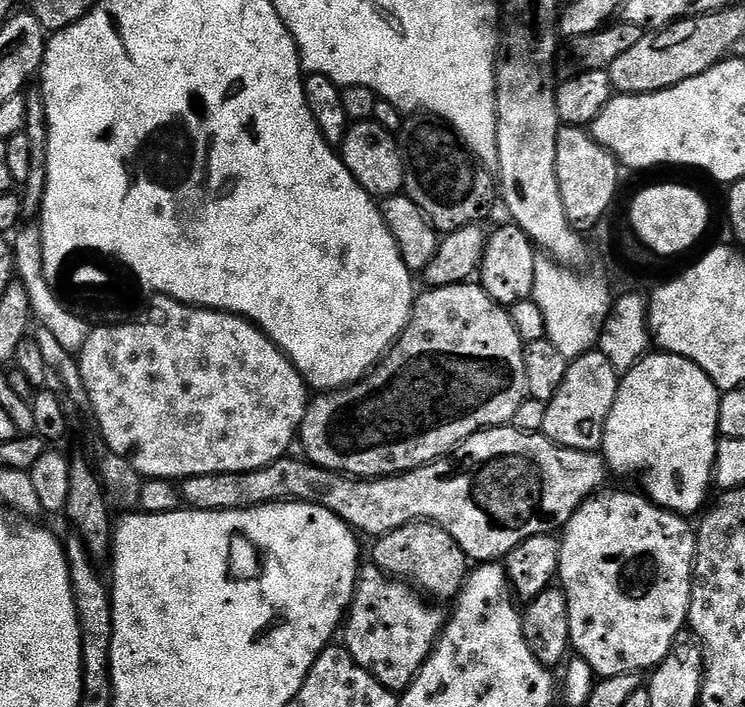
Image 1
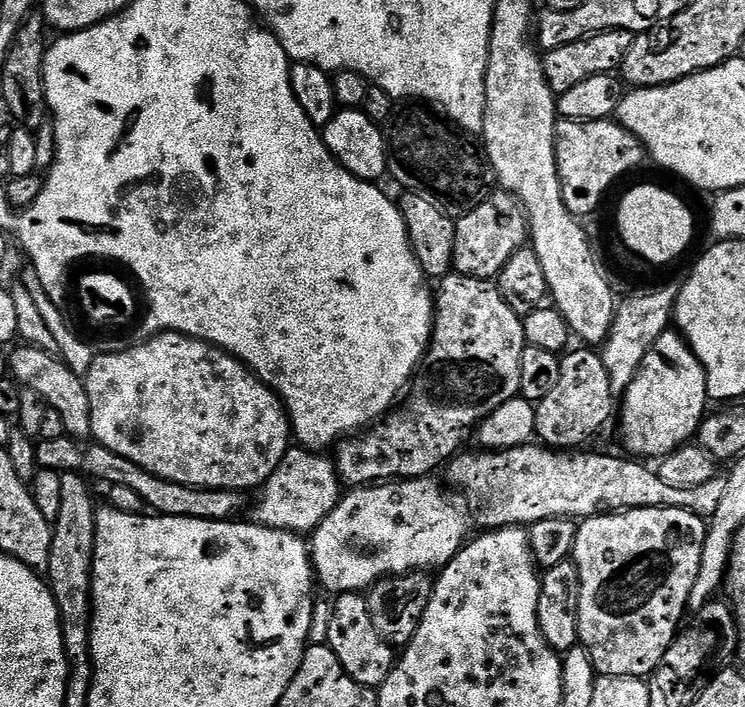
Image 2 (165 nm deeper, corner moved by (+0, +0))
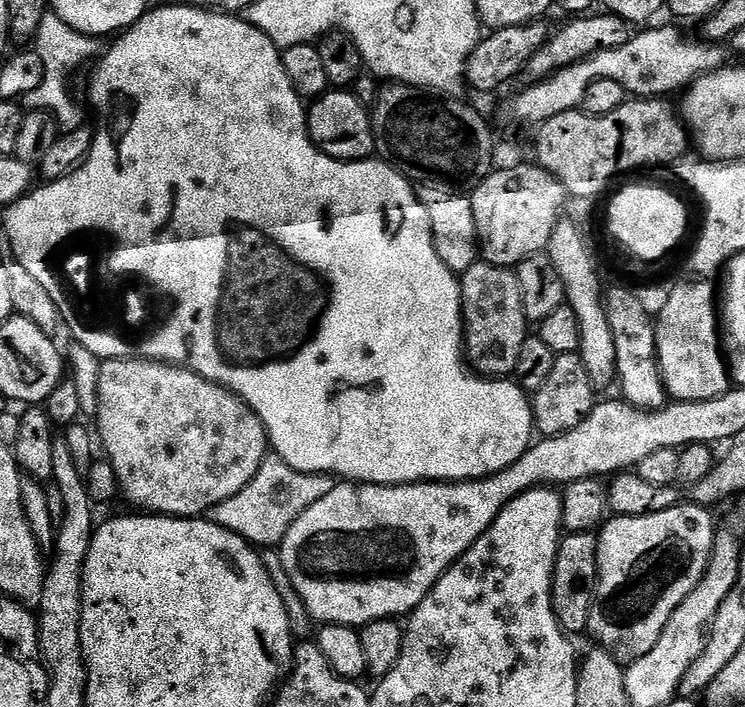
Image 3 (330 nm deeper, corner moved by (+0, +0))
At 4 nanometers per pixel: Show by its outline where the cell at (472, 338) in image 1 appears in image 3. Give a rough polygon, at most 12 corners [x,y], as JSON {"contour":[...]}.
{"contour":[[478,262],[459,282],[467,363],[511,377],[530,321],[519,275]]}

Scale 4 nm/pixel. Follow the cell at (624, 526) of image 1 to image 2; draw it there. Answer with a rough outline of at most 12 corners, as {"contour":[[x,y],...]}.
{"contour":[[681,508],[579,521],[580,644],[651,677],[681,631],[706,524]]}

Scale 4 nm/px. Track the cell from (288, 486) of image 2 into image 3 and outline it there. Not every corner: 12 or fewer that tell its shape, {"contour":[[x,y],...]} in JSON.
{"contour":[[267,457],[258,474],[204,518],[255,547],[335,488],[325,473]]}

